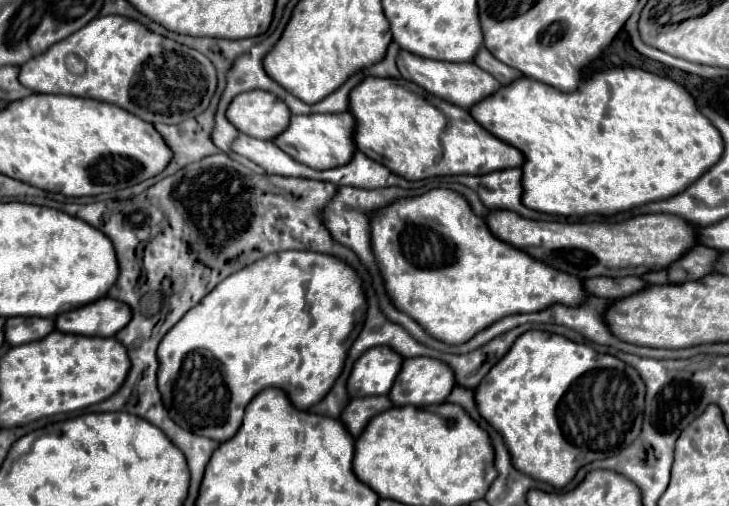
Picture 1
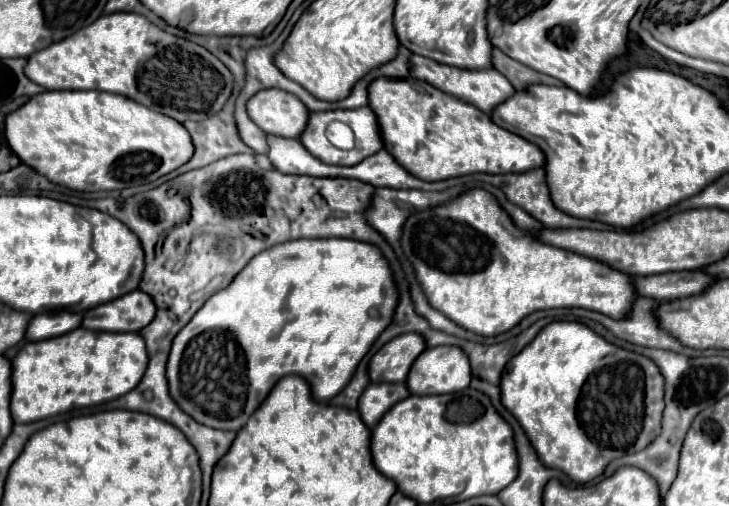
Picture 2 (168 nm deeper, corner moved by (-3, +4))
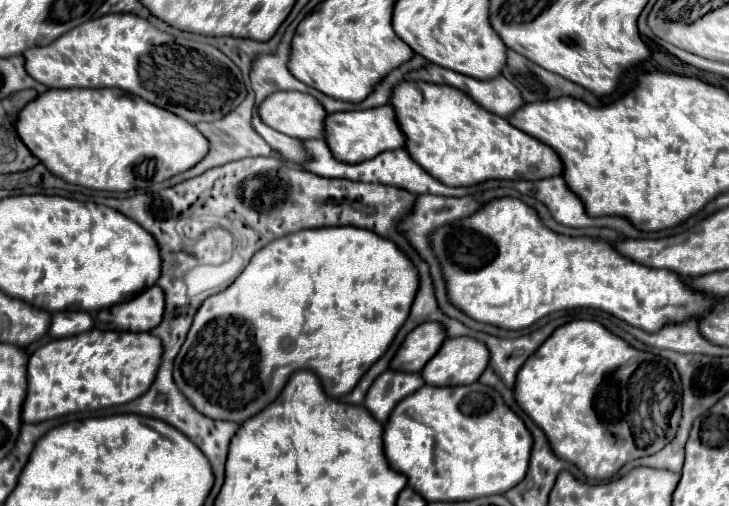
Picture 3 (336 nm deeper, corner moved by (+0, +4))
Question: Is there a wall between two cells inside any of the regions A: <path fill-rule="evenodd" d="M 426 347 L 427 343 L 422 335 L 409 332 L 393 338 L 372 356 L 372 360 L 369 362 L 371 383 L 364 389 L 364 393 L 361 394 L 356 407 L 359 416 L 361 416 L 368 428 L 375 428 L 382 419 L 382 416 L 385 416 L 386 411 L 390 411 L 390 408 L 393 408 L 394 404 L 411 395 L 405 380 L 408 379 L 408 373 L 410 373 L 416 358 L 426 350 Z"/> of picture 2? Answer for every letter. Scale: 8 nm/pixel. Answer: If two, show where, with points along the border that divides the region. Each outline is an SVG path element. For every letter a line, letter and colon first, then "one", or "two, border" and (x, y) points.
A: two, border (404, 382), (378, 381), (371, 383)

